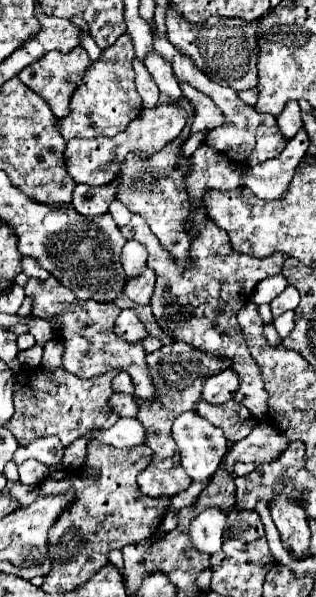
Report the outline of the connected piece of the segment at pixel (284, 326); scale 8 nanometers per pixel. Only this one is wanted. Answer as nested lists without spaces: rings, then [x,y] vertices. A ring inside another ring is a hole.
[[[285,312],[281,318],[275,318],[273,326],[277,328],[277,332],[279,332],[279,336],[281,336],[281,338],[287,338],[287,336],[289,336],[289,332],[293,330],[293,318],[295,318],[295,314],[293,314],[293,312]]]

